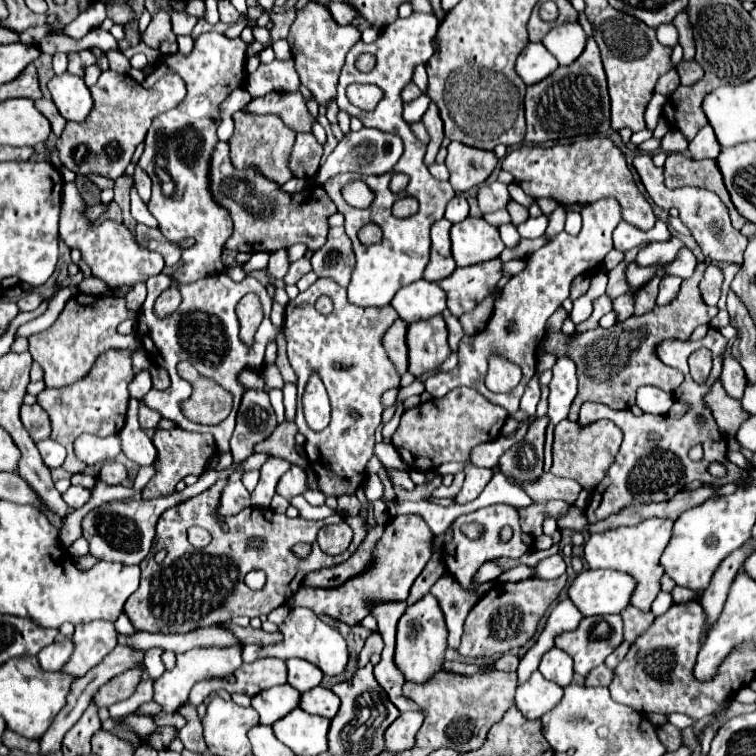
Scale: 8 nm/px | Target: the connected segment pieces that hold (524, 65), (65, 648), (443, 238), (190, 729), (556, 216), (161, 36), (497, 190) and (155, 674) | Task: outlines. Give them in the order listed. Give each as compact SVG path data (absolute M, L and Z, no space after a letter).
M529 43L517 59L517 73L527 85L545 79L557 67L559 67L557 59L541 43Z
M61 639L61 641L55 641L47 647L43 647L37 653L41 669L43 671L61 671L61 667L67 663L67 657L71 655L71 651L73 651L71 639Z
M447 219L437 221L431 227L431 259L423 273L427 281L441 281L455 271L455 259L451 255L451 241L449 241L451 223Z
M187 701L187 705L183 705L183 709L177 709L183 717L185 717L185 727L179 731L179 737L185 743L185 749L195 751L195 753L205 753L207 751L207 743L203 741L203 727L197 715L197 709Z
M557 207L551 215L549 215L549 227L547 227L547 237L553 239L557 233L563 231L563 225L565 225L565 209L563 207Z
M159 9L159 11L153 15L153 19L151 19L149 27L145 29L145 33L141 33L139 37L141 37L141 41L143 41L145 45L149 45L151 49L159 49L159 45L161 45L163 41L173 43L173 41L175 41L175 33L171 31L169 11Z
M495 181L491 185L483 183L479 185L477 191L477 201L479 201L479 209L481 213L493 213L499 209L505 209L505 205L509 203L509 193L507 193L507 185Z
M147 649L147 657L144 658L144 664L147 668L147 673L153 677L153 679L159 679L165 671L163 667L163 661L161 661L161 653L163 649Z

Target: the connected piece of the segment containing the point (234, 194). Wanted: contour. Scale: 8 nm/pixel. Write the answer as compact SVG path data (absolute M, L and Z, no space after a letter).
M217 143L215 153L211 153L211 197L215 197L215 203L227 209L233 219L233 235L225 247L241 253L271 253L295 243L305 243L307 249L317 251L327 239L327 219L337 213L335 203L319 185L303 189L301 193L283 193L253 169L237 171L229 159L227 143Z

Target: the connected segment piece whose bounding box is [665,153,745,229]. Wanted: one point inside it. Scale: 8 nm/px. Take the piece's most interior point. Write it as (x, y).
(679, 170)

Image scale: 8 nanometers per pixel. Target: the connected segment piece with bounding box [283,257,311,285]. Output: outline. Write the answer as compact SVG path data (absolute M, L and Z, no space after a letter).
M303 257L303 259L295 261L295 263L291 263L291 267L289 267L287 275L283 277L283 281L285 281L285 285L295 285L309 271L311 271L311 263L309 263L309 259Z

